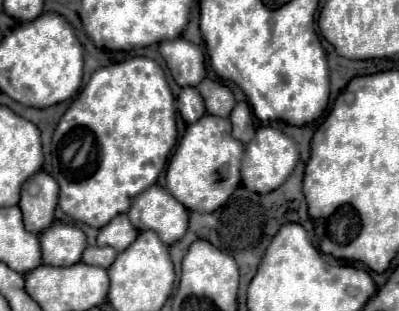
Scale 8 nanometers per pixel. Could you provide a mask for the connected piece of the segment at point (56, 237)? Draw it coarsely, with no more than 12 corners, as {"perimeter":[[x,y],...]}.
{"perimeter":[[54,221],[40,233],[42,261],[68,267],[80,261],[86,235]]}

